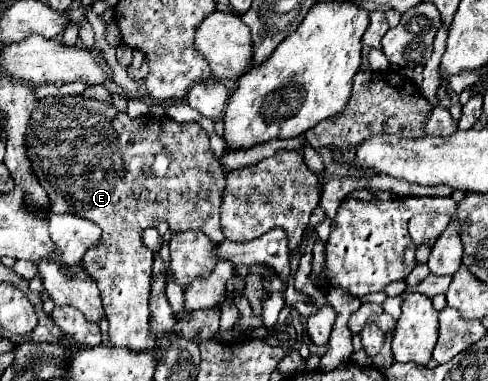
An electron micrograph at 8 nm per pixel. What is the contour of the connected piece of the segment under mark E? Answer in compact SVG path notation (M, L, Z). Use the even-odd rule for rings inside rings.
M47 96L37 102L37 108L31 114L29 128L25 130L25 148L35 176L49 196L53 212L69 212L87 218L103 230L103 242L83 256L83 268L93 276L101 290L113 346L125 346L135 352L151 350L155 346L153 332L149 332L153 251L141 240L143 230L165 220L173 234L199 230L215 244L225 240L219 212L227 176L209 148L207 132L197 122L179 124L169 116L157 118L153 114L145 114L129 118L127 112L117 110L113 104L101 104L93 98ZM139 162L147 170L139 170Z

